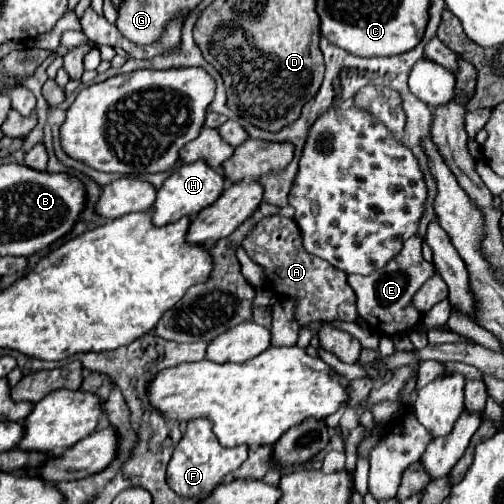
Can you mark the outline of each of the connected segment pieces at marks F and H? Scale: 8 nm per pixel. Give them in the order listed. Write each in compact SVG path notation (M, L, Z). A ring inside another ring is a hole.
M204 418L190 420L186 426L186 434L182 436L168 464L166 472L168 486L182 498L206 498L224 480L224 476L234 472L246 460L246 456L248 456L248 446L236 446L236 448L220 446L212 432L212 422Z
M198 160L196 164L182 164L156 192L156 202L152 204L152 224L164 226L180 220L182 216L196 216L202 208L216 202L224 186L224 176L212 170L206 162Z

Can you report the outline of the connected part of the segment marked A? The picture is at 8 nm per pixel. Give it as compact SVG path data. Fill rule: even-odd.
M278 214L262 218L256 228L242 240L242 246L252 262L264 268L266 286L278 296L296 300L294 318L300 326L314 320L344 320L356 322L356 294L346 282L346 274L336 270L326 260L308 254L300 242L300 230L292 218L282 218Z

